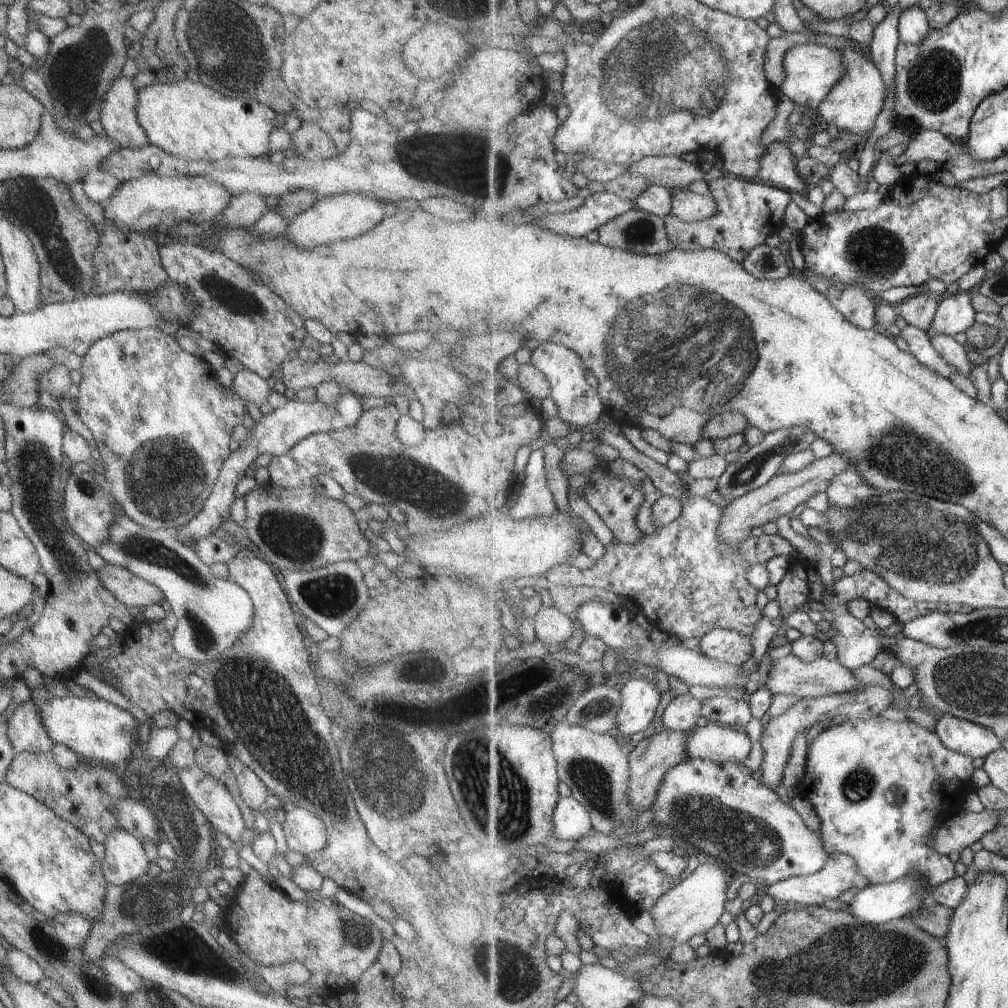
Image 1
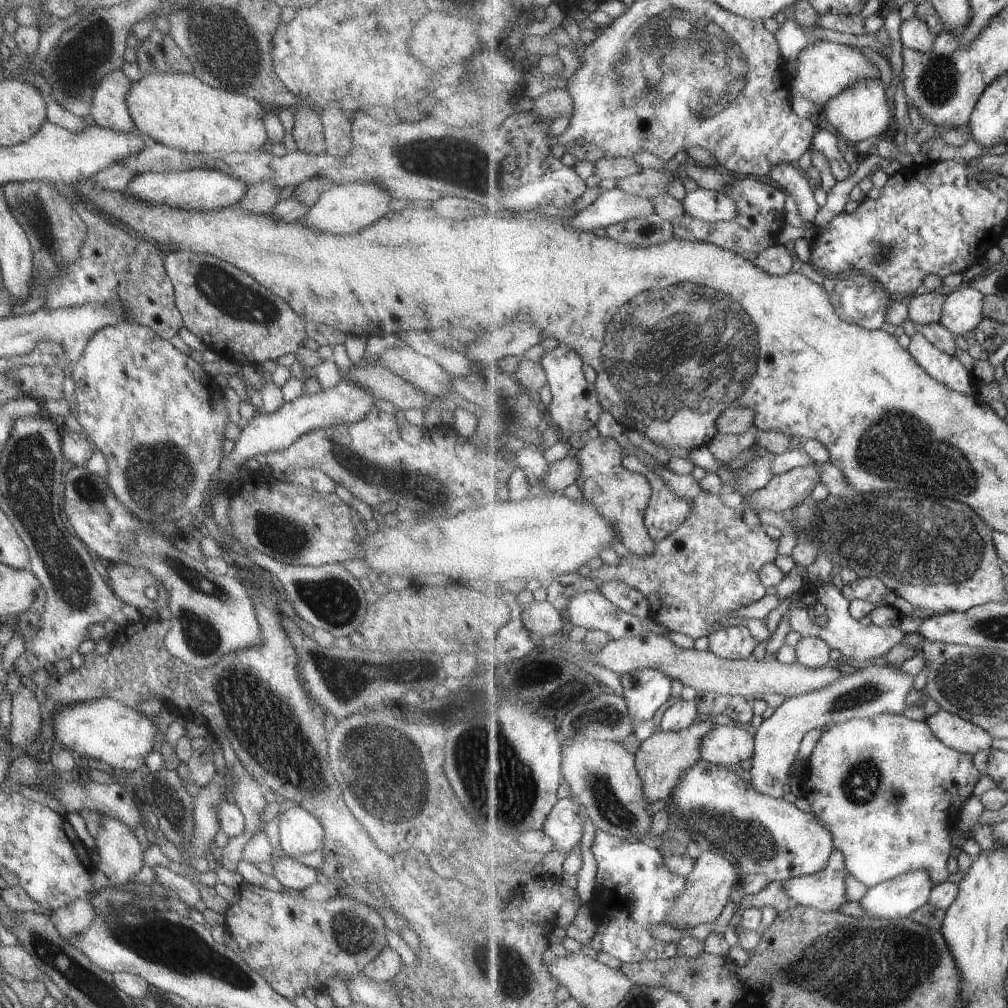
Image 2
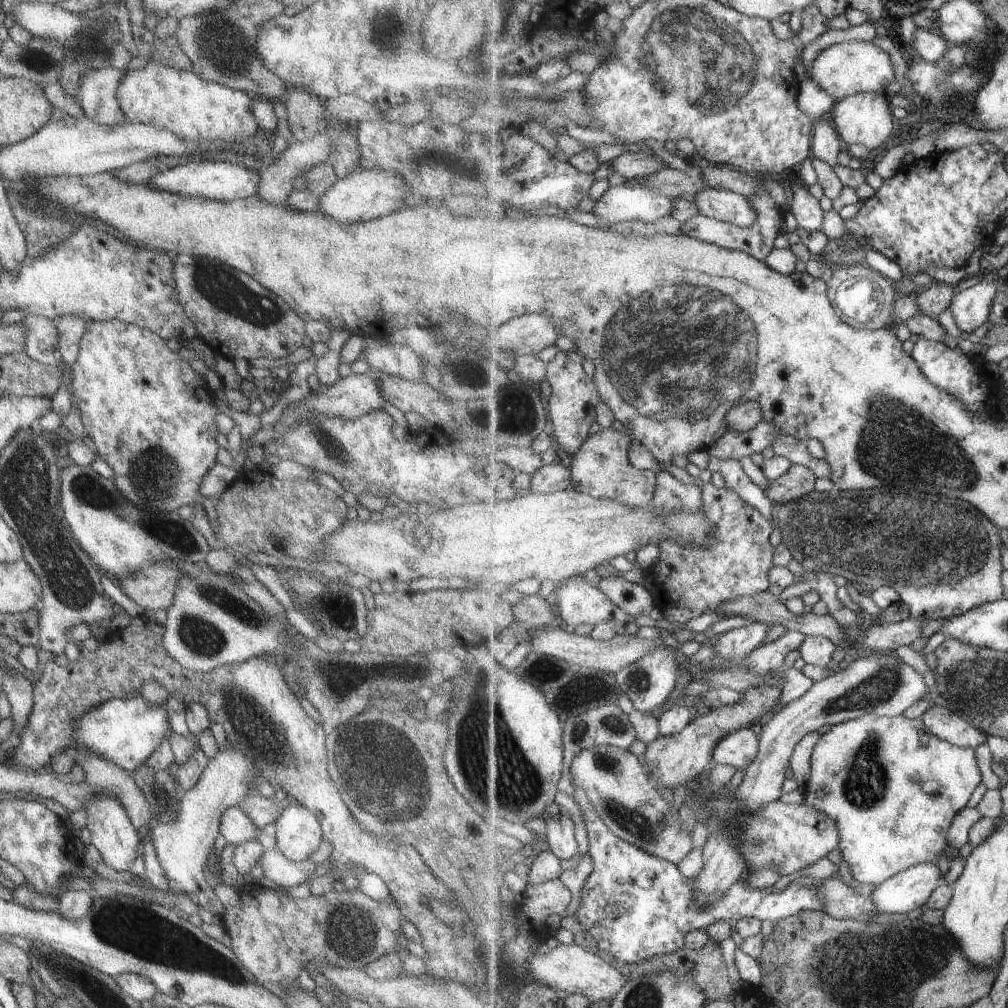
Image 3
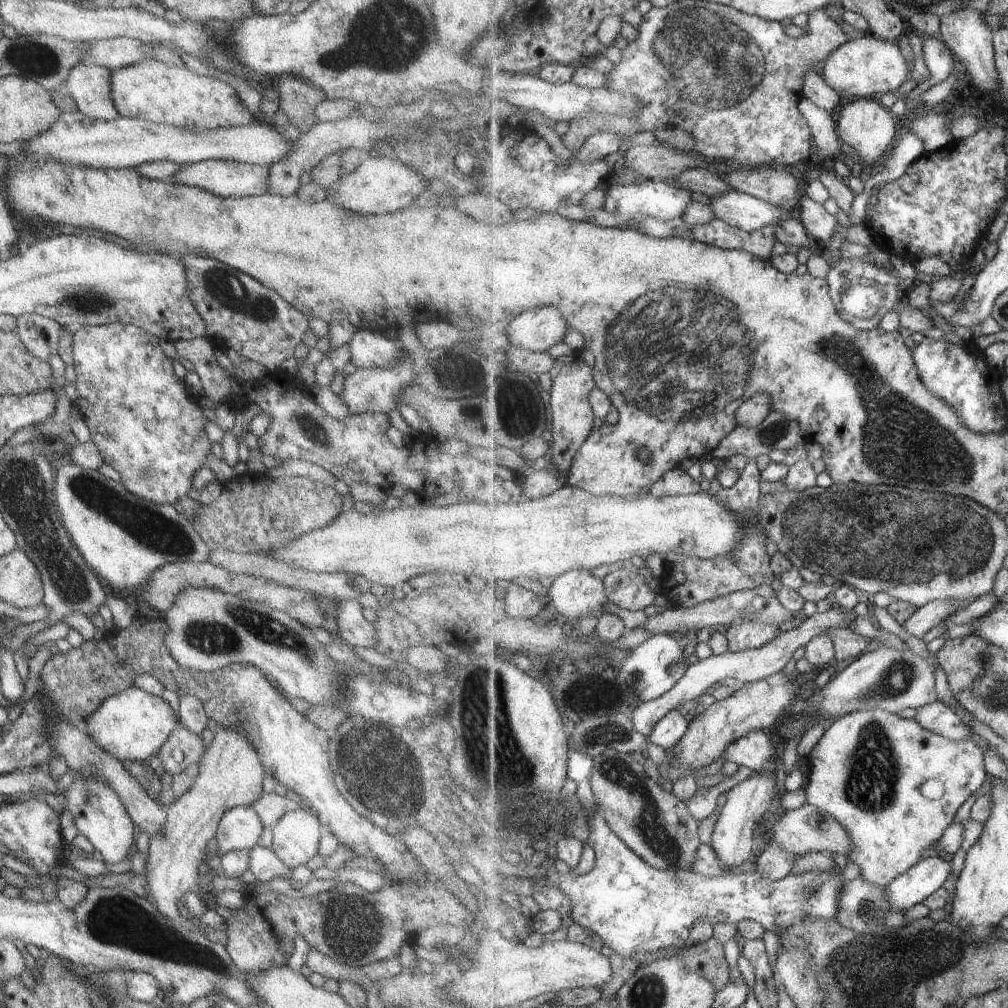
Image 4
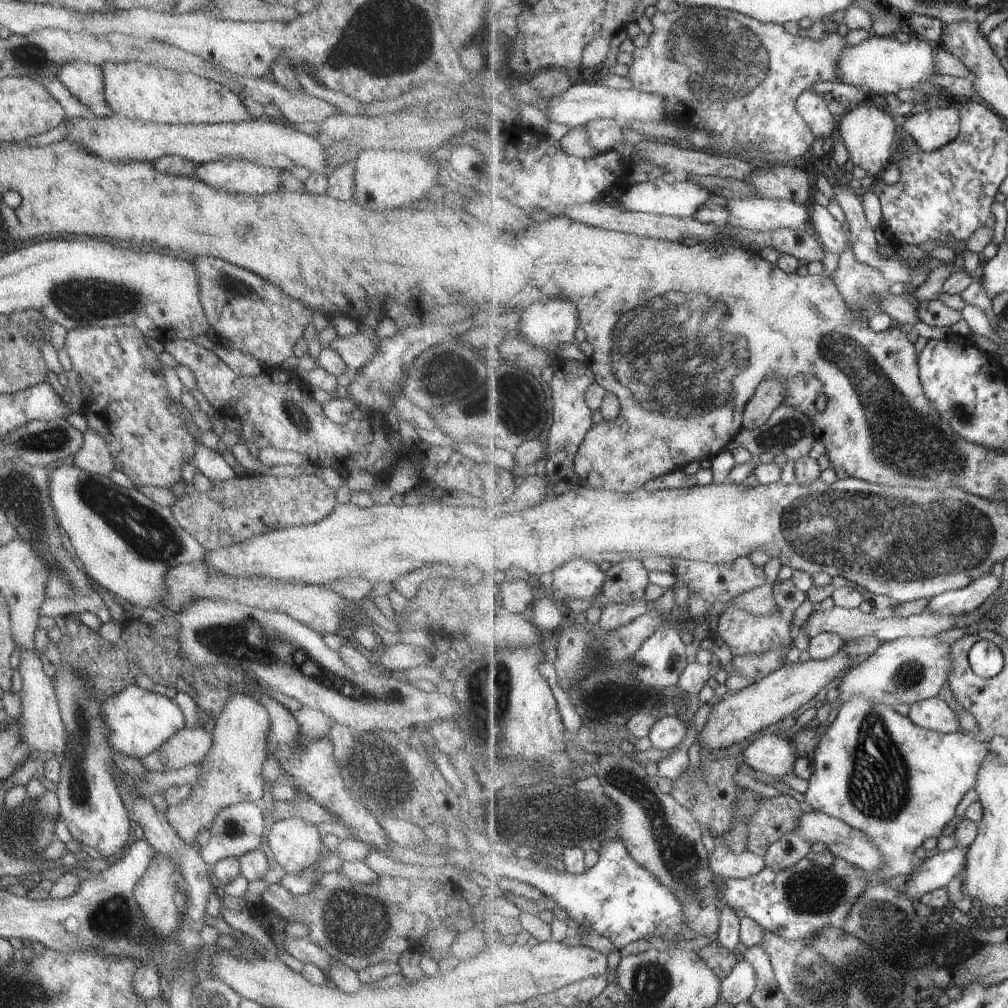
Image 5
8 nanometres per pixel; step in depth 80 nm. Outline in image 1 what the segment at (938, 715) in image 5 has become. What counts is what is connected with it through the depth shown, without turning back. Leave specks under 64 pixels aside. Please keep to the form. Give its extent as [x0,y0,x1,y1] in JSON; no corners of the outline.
[935,713,1003,759]

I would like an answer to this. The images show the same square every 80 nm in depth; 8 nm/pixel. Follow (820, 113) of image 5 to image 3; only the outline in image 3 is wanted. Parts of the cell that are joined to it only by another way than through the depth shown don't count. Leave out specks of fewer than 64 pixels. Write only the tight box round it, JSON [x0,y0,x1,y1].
[812,118,848,168]

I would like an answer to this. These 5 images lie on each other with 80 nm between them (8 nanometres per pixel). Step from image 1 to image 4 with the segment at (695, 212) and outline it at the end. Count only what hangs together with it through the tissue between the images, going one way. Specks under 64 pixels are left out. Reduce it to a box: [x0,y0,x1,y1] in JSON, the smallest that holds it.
[708,189,796,231]

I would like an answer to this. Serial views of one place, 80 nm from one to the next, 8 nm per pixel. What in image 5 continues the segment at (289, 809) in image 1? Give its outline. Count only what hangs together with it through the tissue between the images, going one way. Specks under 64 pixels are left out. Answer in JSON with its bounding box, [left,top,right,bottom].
[264,817,322,875]

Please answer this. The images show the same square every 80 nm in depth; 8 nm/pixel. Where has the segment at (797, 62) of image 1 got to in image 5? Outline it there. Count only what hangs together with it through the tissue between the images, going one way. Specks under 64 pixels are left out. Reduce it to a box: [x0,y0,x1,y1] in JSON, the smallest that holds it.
[838,34,939,95]

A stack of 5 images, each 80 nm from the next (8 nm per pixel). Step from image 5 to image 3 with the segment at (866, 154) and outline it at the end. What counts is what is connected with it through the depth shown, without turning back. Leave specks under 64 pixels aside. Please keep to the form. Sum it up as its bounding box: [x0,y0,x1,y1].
[827,91,895,150]

